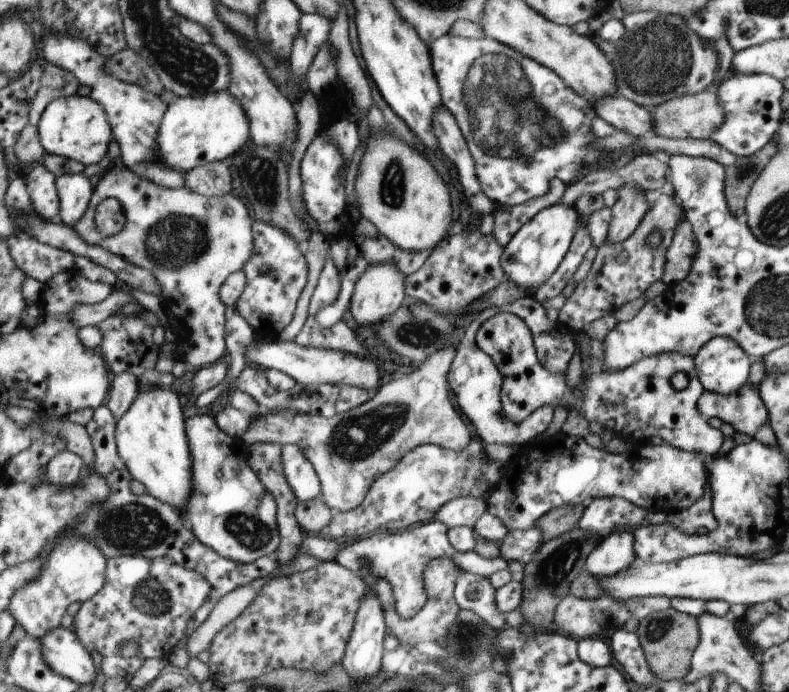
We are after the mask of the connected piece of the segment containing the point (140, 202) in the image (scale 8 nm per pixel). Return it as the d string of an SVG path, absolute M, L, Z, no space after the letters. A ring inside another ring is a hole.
M117 165L117 169L109 172L102 179L95 180L95 190L94 196L89 206L89 211L85 214L85 217L73 227L89 242L94 245L100 245L104 247L106 250L113 252L115 255L121 256L125 258L128 262L135 264L136 266L148 269L156 279L156 282L159 282L160 285L160 297L163 301L163 308L168 319L167 328L176 334L176 354L179 360L183 362L189 363L191 366L202 369L203 367L207 367L208 365L214 365L217 363L220 358L227 356L227 344L226 344L226 321L227 321L227 310L228 307L222 300L222 286L227 281L227 278L231 277L231 274L235 272L243 270L243 268L247 265L247 262L250 262L251 256L253 256L255 251L255 244L253 244L253 230L251 230L251 216L249 216L249 212L247 212L247 202L245 202L244 197L241 193L232 192L226 193L223 195L207 197L197 192L191 191L187 187L177 187L173 189L172 187L165 187L159 185L158 183L152 182L149 179L143 179L141 176L138 176L134 171L131 171L127 166ZM114 197L118 199L119 202L122 203L122 210L126 215L126 224L123 230L121 230L118 234L115 234L111 237L104 237L101 231L98 230L98 224L96 223L96 213L98 207L109 198Z

